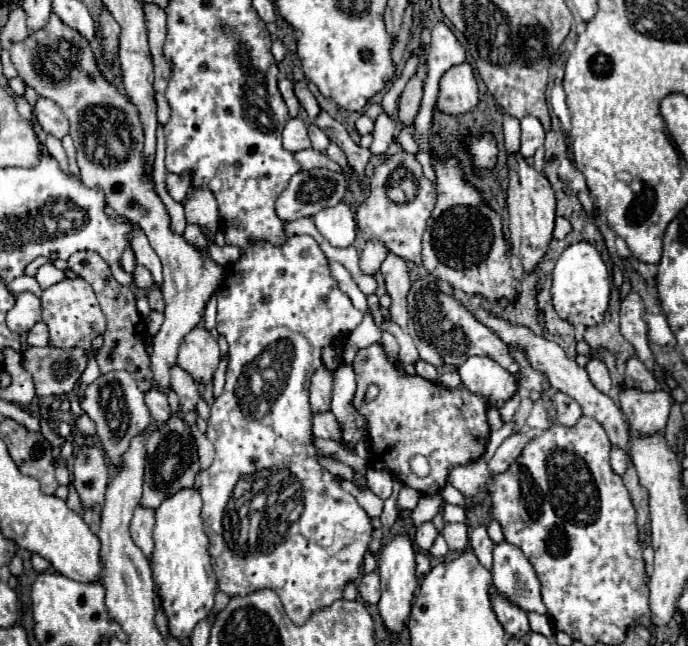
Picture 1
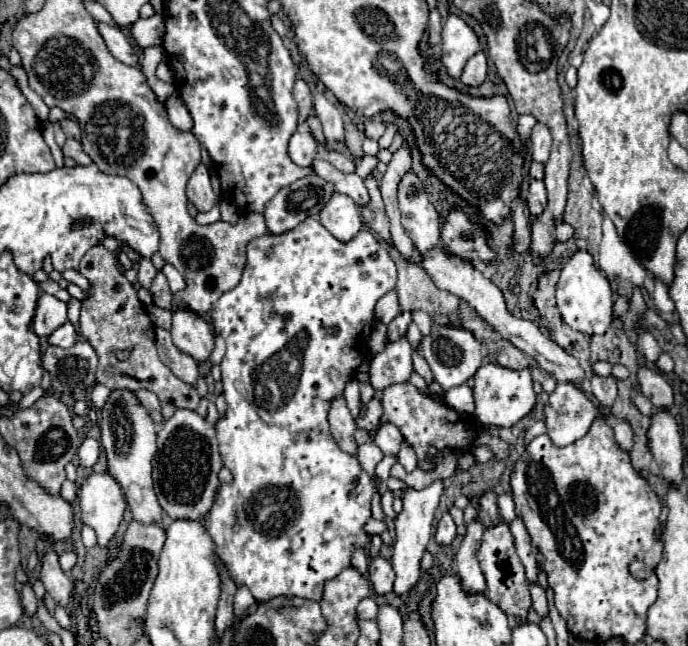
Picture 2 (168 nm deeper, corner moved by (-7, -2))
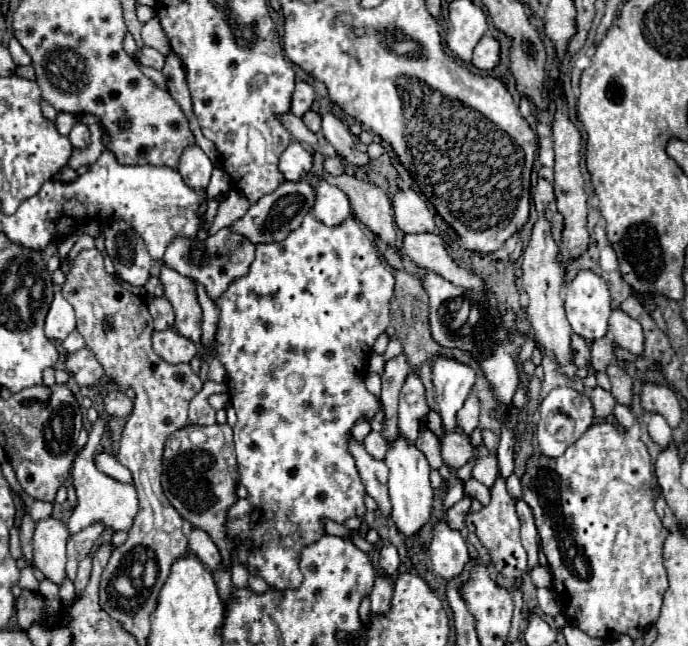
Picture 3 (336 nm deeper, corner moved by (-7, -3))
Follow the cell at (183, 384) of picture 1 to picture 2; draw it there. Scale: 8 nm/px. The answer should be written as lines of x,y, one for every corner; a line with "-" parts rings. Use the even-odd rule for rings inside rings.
155,329
155,335
157,335
157,349
159,349
159,357
161,361
183,381
195,385
199,373
197,373
197,361
179,351
173,341
171,341
171,333
167,329

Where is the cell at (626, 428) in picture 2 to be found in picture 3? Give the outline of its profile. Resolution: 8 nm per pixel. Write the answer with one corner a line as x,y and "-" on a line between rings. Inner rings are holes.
617,404
613,414
615,414
615,418
617,418
619,426
623,426
625,430
629,430
629,428
635,424
635,416
633,416
633,412
631,412
627,406
621,406
621,404

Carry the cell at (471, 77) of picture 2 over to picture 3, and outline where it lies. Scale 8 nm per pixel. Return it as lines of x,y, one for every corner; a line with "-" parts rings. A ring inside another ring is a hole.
489,34
473,50
473,66
479,70
491,70
499,64
499,44

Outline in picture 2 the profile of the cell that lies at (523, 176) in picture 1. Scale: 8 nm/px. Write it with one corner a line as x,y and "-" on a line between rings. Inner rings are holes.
531,179
529,193
527,193
527,205
529,205
531,215
543,213
545,205
547,205
547,189
545,189
545,183
543,181

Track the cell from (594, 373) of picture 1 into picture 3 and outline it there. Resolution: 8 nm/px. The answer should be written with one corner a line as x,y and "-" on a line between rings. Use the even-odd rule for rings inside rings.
595,386
593,392
591,392
591,400
593,400
593,408
595,408
595,416
597,418
607,418
613,408
615,408
615,398
609,390
601,388
601,386

